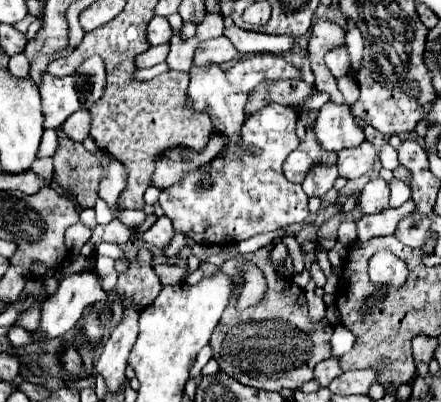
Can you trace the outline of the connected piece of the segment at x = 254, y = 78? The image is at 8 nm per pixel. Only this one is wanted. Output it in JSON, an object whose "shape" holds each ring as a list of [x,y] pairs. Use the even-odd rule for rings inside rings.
{"shape":[[[254,54],[254,56],[246,56],[244,60],[240,60],[236,66],[232,66],[230,70],[222,70],[220,66],[208,66],[206,70],[198,70],[198,68],[190,68],[190,86],[188,86],[188,98],[186,98],[186,108],[190,110],[200,110],[206,112],[212,120],[214,130],[224,138],[224,148],[248,148],[242,146],[242,124],[246,122],[246,100],[250,96],[250,92],[260,84],[260,82],[270,82],[270,80],[300,80],[302,72],[288,64],[284,58],[280,56],[272,56],[272,54]]]}

